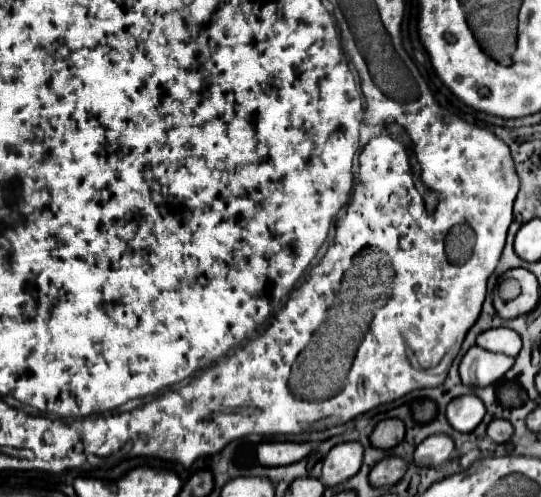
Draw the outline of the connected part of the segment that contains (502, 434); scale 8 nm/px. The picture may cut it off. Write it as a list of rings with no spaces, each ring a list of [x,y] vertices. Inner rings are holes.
[[[494,419],[494,423],[488,425],[488,437],[494,443],[506,443],[512,437],[512,433],[514,433],[512,425],[504,419]]]

